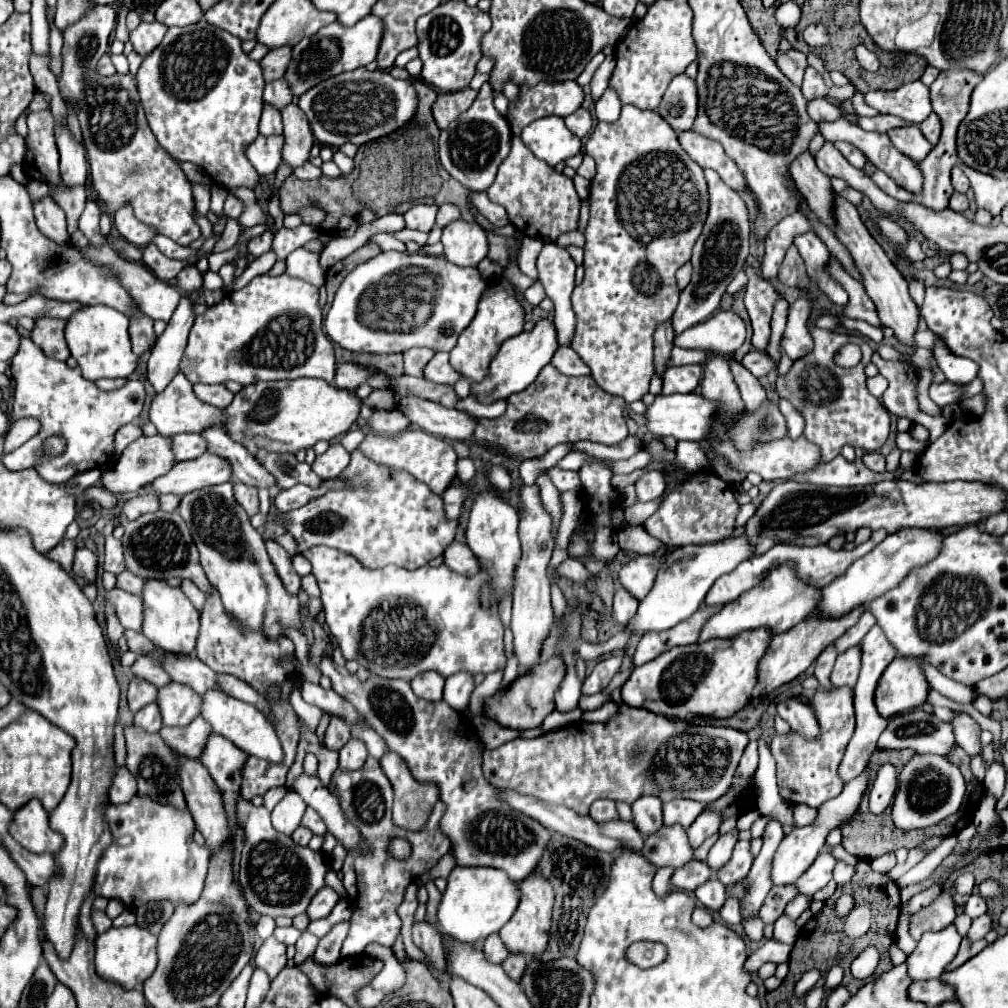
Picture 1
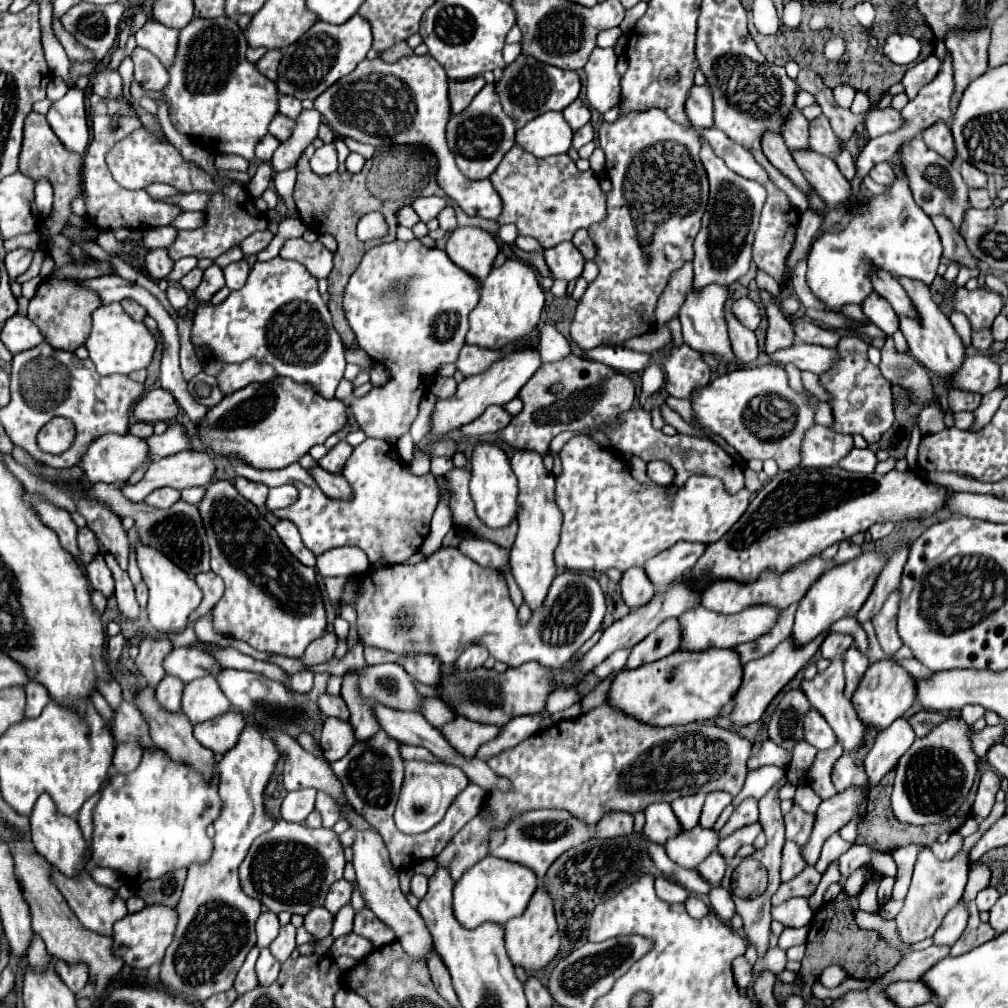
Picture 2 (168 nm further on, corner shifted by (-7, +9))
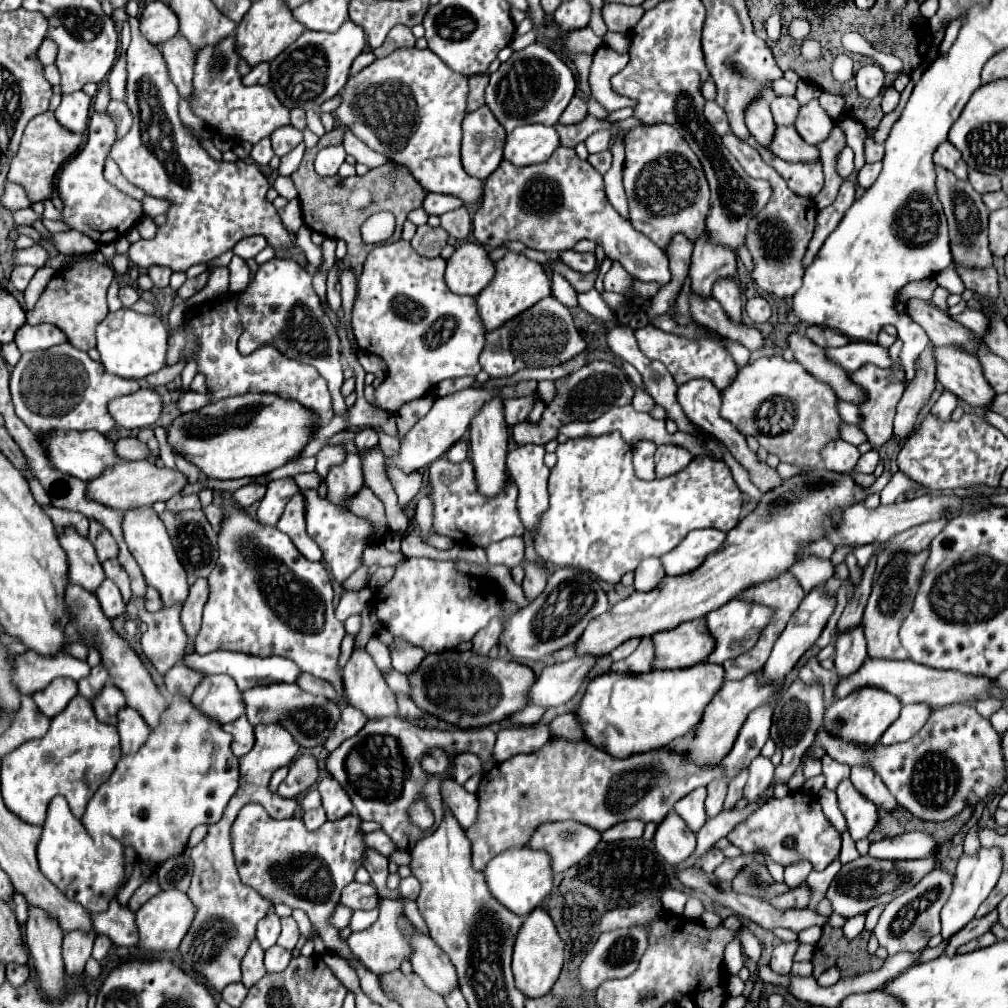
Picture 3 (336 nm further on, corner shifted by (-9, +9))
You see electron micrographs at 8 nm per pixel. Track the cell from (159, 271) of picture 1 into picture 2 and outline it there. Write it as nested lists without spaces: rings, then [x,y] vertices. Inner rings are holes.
[[[155,248],[149,250],[145,256],[145,270],[153,280],[161,280],[167,278],[169,272],[173,270],[173,260],[169,258],[165,248]]]

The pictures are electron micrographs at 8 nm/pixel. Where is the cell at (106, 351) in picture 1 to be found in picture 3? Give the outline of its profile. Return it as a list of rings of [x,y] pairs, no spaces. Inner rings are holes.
[[[121,308],[117,312],[109,312],[97,326],[97,350],[101,354],[101,364],[109,374],[141,380],[165,366],[167,328],[159,316],[145,316],[131,308]]]

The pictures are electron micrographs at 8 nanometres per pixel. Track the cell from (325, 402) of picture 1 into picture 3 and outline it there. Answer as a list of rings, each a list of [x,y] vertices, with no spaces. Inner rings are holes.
[[[241,394],[211,402],[197,412],[181,414],[167,428],[173,452],[183,454],[209,478],[255,478],[297,458],[313,440],[317,418],[299,402],[279,394]]]

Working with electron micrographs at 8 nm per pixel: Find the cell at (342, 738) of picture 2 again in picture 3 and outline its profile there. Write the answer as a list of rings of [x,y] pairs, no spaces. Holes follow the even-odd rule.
[[[343,704],[341,706],[341,718],[339,718],[335,730],[331,732],[331,736],[323,742],[323,748],[331,754],[341,742],[345,742],[347,738],[353,738],[365,726],[365,722],[367,722],[367,718],[359,710]]]

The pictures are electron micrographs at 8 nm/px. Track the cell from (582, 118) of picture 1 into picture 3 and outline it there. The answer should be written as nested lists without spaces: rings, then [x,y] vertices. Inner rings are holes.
[[[575,96],[575,98],[569,102],[569,106],[565,108],[565,112],[561,114],[559,124],[577,124],[577,122],[585,120],[587,114],[589,114],[589,112],[587,112],[587,104],[585,104],[579,96]]]

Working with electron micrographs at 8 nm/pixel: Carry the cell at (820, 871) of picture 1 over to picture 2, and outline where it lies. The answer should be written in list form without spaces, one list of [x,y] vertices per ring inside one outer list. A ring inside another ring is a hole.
[[[851,846],[841,858],[839,858],[839,868],[841,868],[841,878],[847,878],[853,870],[861,868],[861,866],[869,866],[871,864],[871,854],[875,852],[873,846]]]

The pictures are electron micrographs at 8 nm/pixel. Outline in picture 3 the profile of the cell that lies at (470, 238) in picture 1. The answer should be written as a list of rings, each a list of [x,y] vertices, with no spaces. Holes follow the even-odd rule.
[[[473,240],[461,242],[451,258],[447,258],[447,272],[445,272],[445,282],[455,294],[471,294],[477,296],[495,276],[495,262],[489,258],[489,252]]]

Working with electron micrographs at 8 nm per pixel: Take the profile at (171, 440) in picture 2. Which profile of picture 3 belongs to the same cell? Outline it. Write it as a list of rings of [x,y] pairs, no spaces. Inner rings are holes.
[[[129,436],[129,438],[119,438],[115,444],[115,452],[123,460],[147,460],[151,450],[145,442],[139,442],[139,438]]]

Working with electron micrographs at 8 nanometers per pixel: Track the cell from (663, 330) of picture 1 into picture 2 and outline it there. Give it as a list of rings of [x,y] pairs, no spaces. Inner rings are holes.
[[[685,262],[679,270],[675,270],[657,302],[655,320],[657,324],[667,324],[673,316],[679,314],[679,308],[685,302],[687,292],[693,286],[693,264]]]

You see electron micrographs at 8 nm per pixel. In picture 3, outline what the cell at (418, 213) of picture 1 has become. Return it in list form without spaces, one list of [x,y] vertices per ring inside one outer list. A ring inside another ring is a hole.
[[[427,194],[423,200],[423,210],[429,216],[441,216],[449,210],[459,208],[459,206],[461,206],[459,200],[455,196],[449,196],[449,194]]]

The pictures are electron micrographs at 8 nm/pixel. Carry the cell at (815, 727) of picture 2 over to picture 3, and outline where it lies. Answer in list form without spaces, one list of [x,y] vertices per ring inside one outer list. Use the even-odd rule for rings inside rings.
[[[955,704],[933,710],[931,718],[909,742],[889,748],[877,746],[869,754],[861,754],[861,750],[829,734],[825,728],[819,728],[815,744],[839,762],[849,766],[853,766],[853,762],[863,762],[875,768],[893,798],[921,820],[949,820],[965,806],[977,806],[1005,780],[1005,760],[999,750],[999,734],[987,718],[977,714],[973,704]]]

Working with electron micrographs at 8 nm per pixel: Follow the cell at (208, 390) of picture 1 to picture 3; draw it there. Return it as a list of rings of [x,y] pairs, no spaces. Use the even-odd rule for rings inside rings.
[[[189,390],[177,404],[179,404],[179,408],[181,408],[181,412],[195,412],[195,410],[199,410],[199,408],[203,408],[203,406],[207,406],[209,402],[211,402],[211,398],[213,398],[213,394],[207,390],[205,394],[201,394],[201,392],[195,392],[195,390]]]

